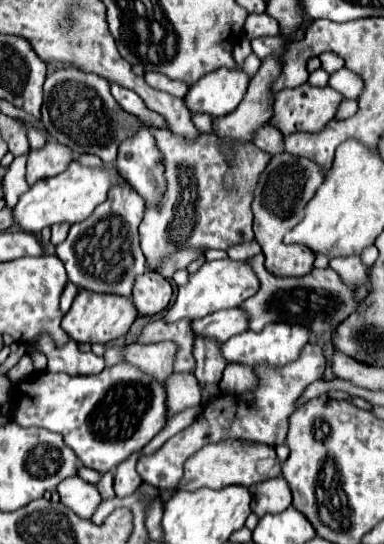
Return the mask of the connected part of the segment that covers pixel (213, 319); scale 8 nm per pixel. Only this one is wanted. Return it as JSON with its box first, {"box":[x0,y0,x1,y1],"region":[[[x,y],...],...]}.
{"box":[191,308,247,342],"region":[[[231,308],[225,312],[213,312],[201,320],[191,322],[191,332],[195,338],[211,338],[217,342],[225,342],[231,336],[247,330],[247,316],[239,308]]]}

